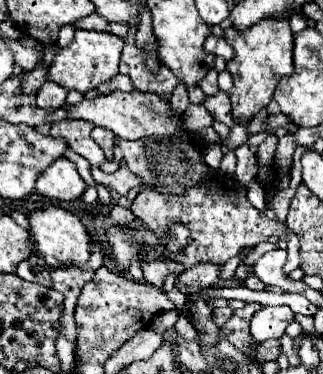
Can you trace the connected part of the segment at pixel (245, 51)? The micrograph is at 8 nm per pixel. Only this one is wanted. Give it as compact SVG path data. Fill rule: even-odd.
M264 18L258 24L238 30L234 26L224 30L226 42L234 48L234 58L228 60L226 68L232 74L234 86L228 92L232 96L232 106L234 106L234 116L238 122L248 122L252 116L268 106L272 100L274 88L282 76L290 76L294 70L292 62L292 48L294 48L294 34L290 30L288 18Z

